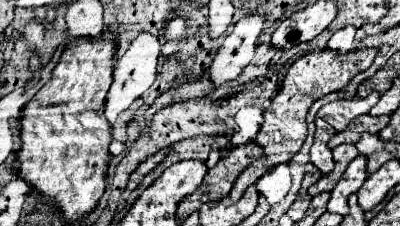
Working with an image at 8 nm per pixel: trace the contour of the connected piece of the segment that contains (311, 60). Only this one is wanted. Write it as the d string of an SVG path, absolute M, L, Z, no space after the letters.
M326 48L322 52L310 52L304 58L296 60L290 66L288 74L286 74L286 78L282 82L280 92L272 98L270 106L264 110L264 122L262 122L258 138L256 138L256 144L262 146L264 152L256 162L252 162L236 178L236 184L232 186L228 198L232 202L238 202L242 198L244 190L248 186L252 186L258 178L262 178L270 168L274 168L274 166L278 166L282 162L290 162L292 156L300 150L300 146L306 140L306 112L312 106L312 102L316 102L318 98L322 98L322 96L326 96L330 92L342 90L358 72L364 72L364 70L370 68L376 54L378 52L374 48L354 50L350 54L338 54L338 52L332 52L332 50Z

